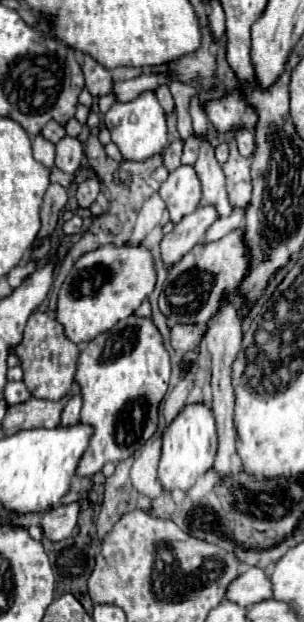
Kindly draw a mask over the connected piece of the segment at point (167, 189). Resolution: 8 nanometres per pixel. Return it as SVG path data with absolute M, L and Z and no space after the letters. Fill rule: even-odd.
M180 166L174 172L170 172L168 180L160 186L158 194L162 196L170 220L176 224L182 220L182 216L196 210L202 198L202 186L200 178L194 172L194 166Z

